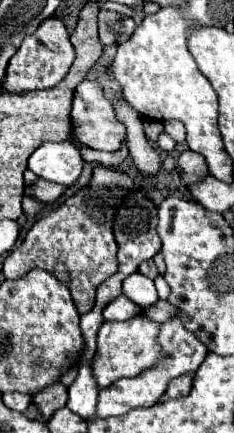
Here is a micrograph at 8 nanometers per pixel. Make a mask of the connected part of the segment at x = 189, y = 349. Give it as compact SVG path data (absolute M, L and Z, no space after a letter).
M172 317L170 321L160 325L160 333L158 333L158 343L162 347L162 357L158 361L158 365L154 365L152 369L146 369L144 373L140 373L138 377L132 379L118 379L116 383L112 383L110 387L102 389L98 395L98 405L96 405L96 417L114 417L114 415L126 415L132 409L138 407L152 407L160 401L160 397L164 395L168 383L180 375L186 373L194 373L200 363L206 359L208 349L206 345L202 345L202 341L198 341L194 337L194 333L186 331L182 321L178 321L178 317Z

